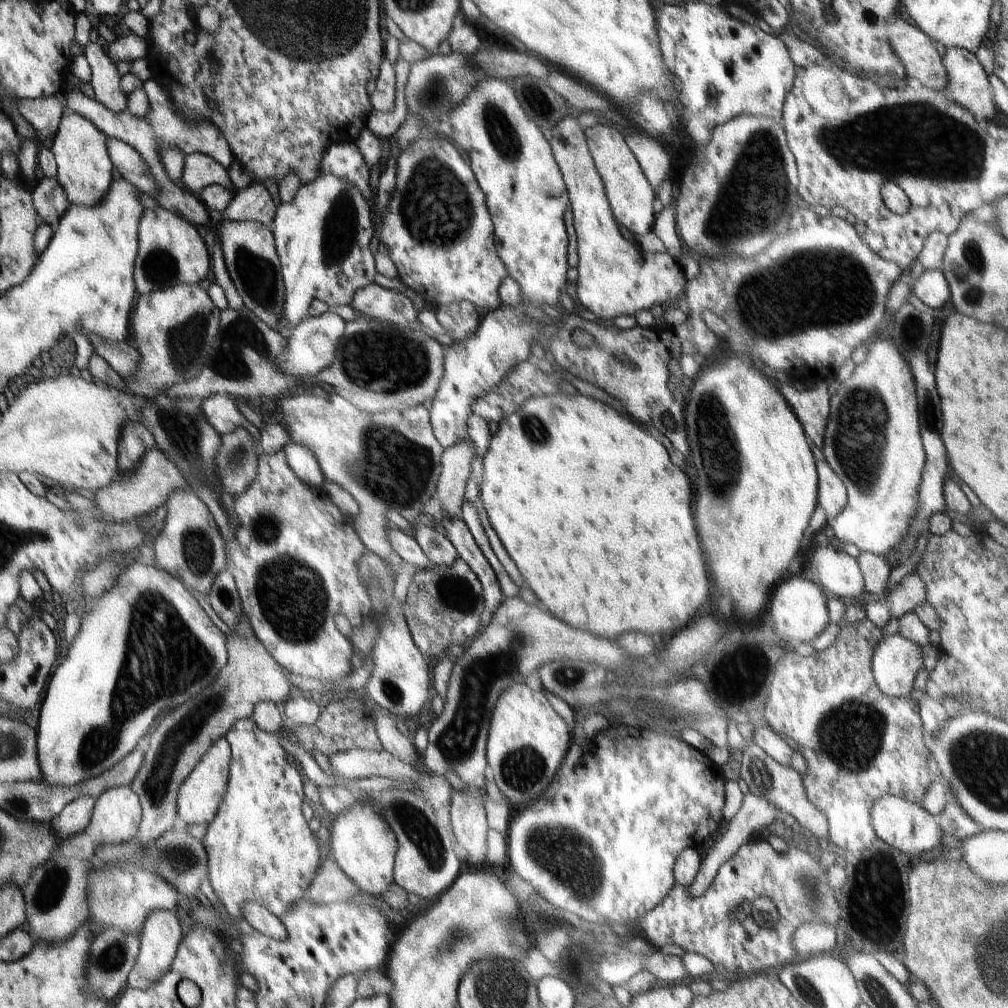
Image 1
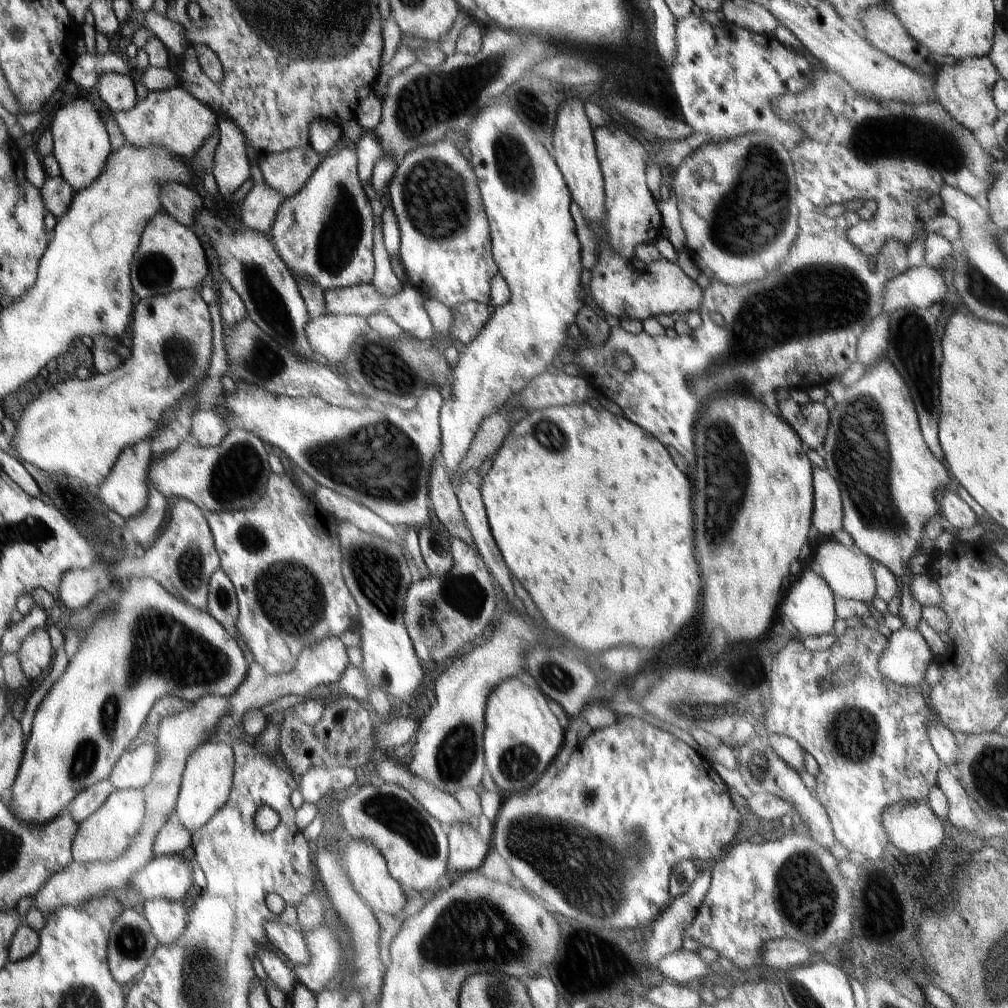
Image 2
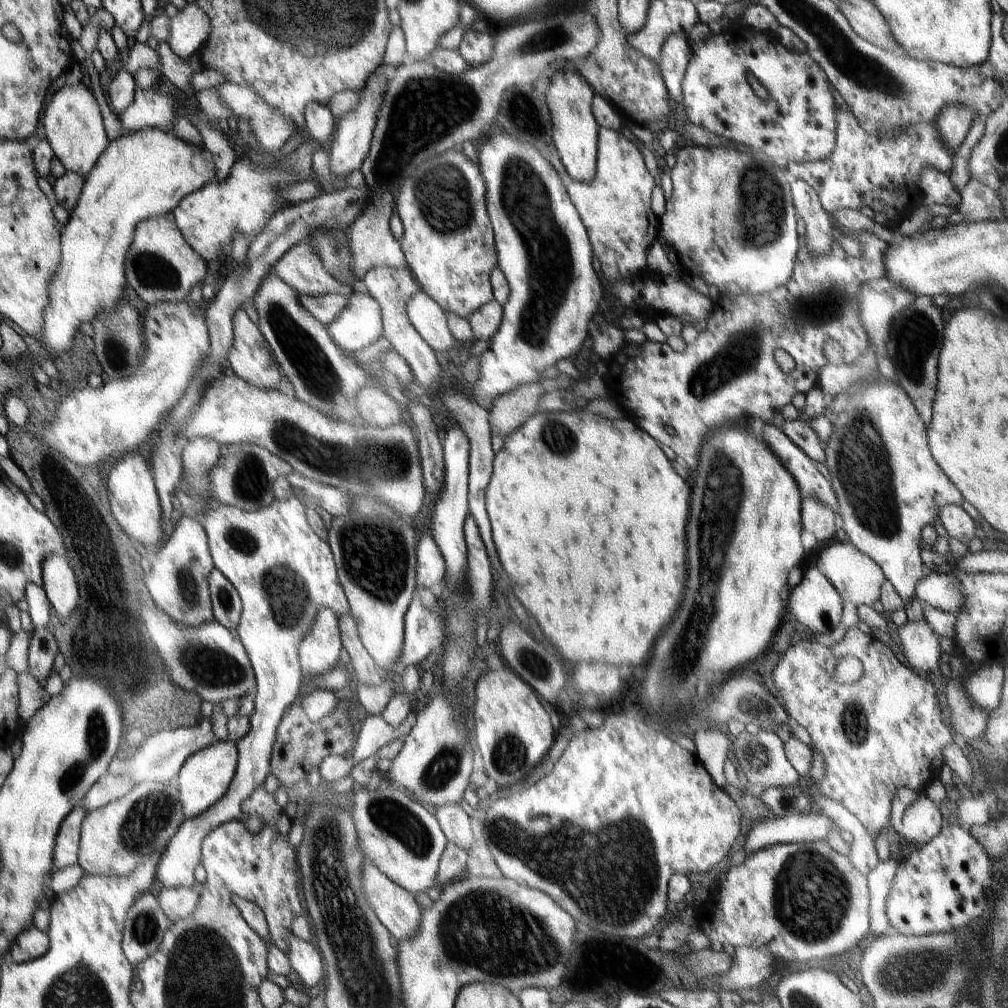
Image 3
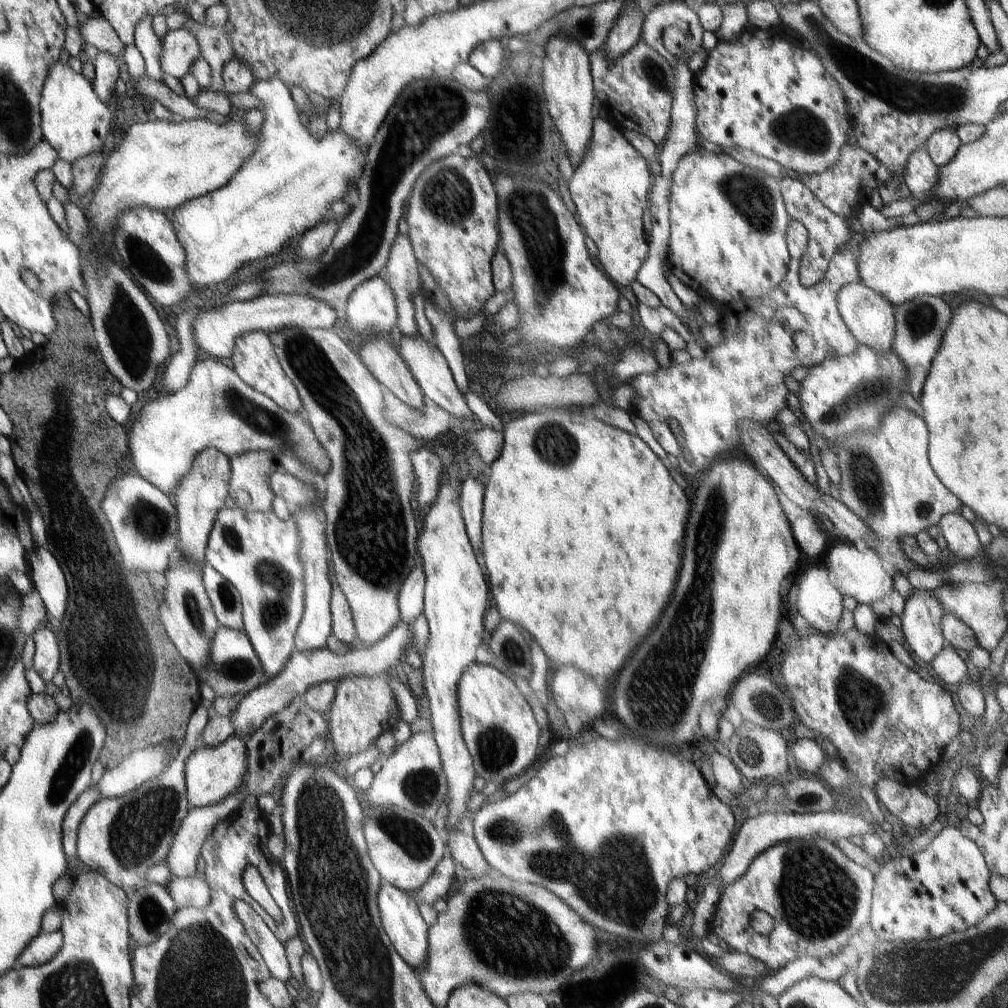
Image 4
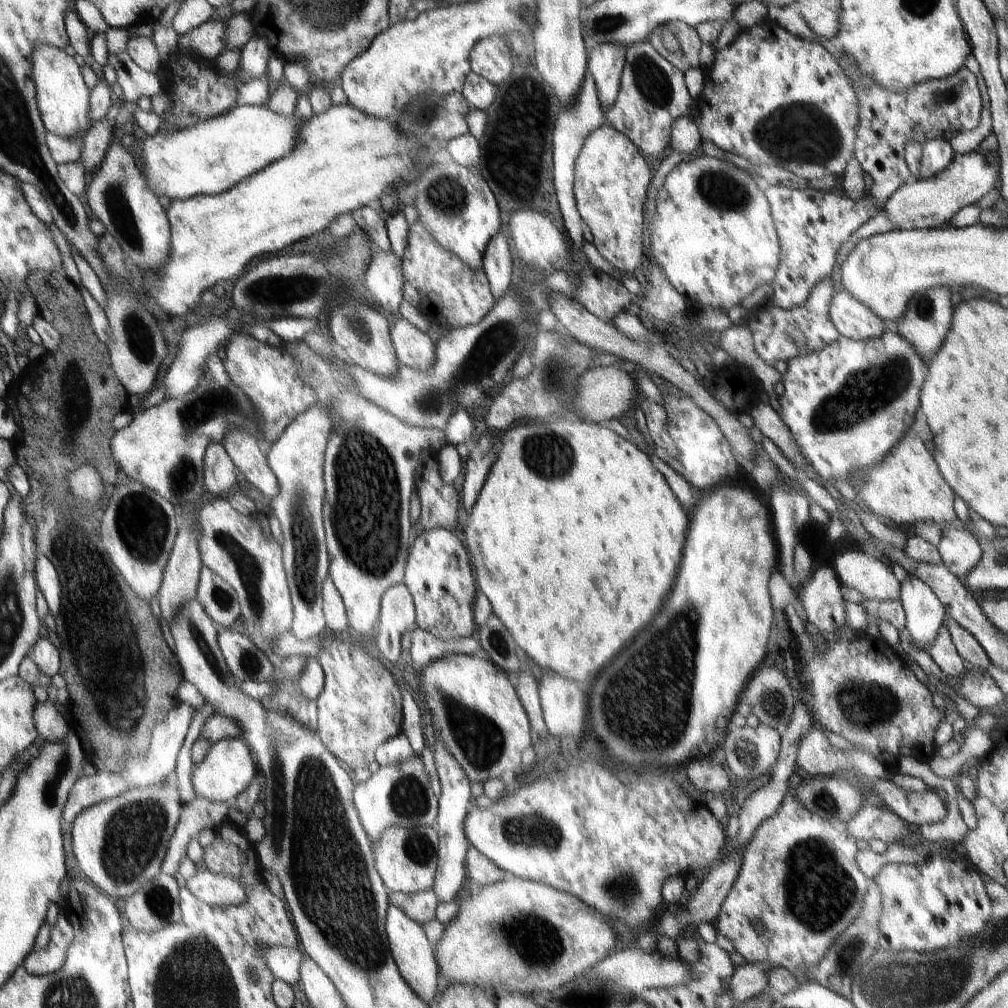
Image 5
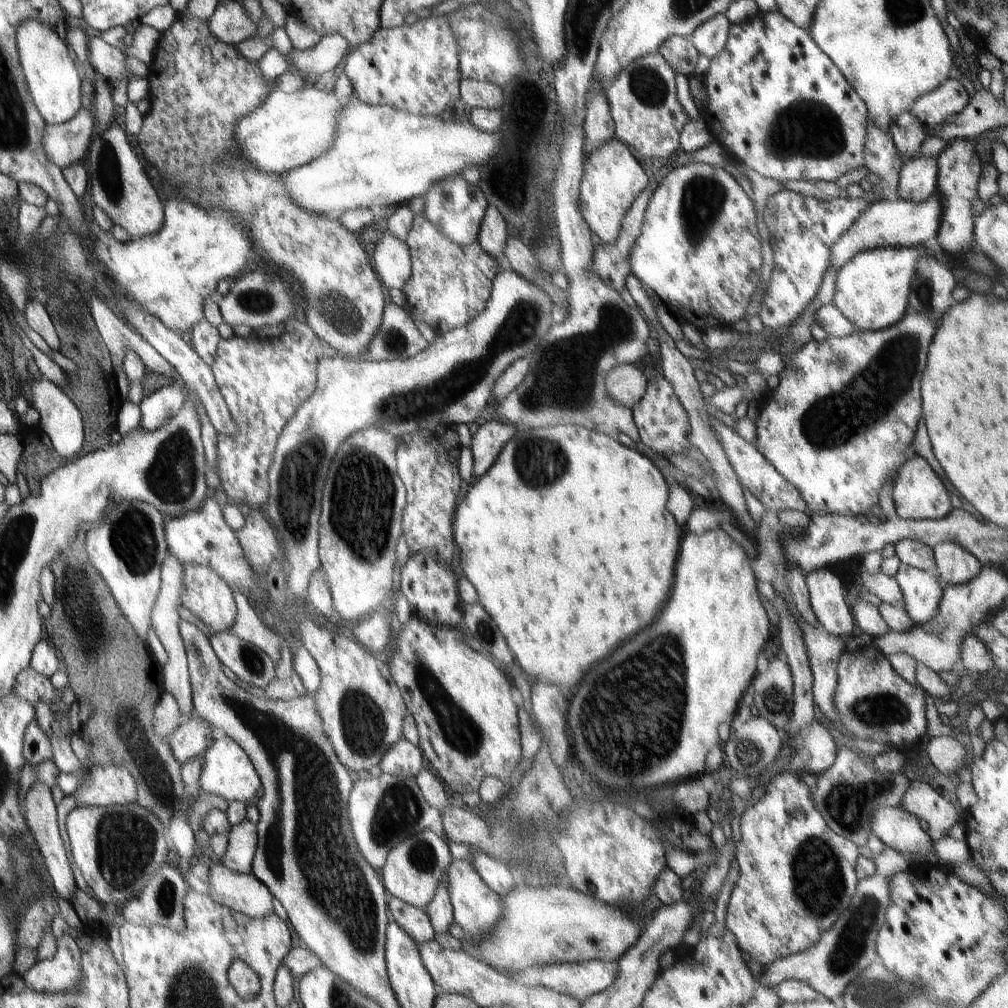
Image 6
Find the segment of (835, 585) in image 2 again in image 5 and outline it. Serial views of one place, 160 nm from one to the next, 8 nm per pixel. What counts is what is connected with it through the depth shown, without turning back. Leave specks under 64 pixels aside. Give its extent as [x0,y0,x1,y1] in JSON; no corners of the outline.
[832,550,901,601]

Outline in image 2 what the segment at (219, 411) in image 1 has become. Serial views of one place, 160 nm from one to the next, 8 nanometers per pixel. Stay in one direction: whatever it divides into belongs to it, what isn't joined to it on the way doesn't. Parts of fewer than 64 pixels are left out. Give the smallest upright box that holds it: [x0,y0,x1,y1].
[189,408,229,448]

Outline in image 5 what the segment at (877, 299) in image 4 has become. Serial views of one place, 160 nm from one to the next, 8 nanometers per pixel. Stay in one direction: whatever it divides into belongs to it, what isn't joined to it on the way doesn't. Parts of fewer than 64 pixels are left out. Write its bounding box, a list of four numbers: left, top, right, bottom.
[829,290,887,341]

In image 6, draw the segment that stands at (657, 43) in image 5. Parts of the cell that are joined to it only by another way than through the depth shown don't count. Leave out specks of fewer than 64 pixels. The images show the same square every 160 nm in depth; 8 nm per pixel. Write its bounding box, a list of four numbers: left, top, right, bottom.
[658,35,699,77]

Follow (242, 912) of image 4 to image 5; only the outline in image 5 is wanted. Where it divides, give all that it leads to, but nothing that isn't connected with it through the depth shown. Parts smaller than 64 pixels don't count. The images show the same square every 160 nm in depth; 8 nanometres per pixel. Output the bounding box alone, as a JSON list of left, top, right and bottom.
[262,946,304,987]

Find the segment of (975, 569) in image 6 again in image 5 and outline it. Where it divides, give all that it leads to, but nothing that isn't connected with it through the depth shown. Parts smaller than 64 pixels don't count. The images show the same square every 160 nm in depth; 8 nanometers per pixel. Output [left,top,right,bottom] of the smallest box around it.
[937,523,983,580]

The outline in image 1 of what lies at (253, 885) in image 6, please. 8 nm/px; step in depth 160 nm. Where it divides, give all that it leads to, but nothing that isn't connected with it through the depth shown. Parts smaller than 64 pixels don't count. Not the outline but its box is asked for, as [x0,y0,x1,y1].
[127,909,183,990]

